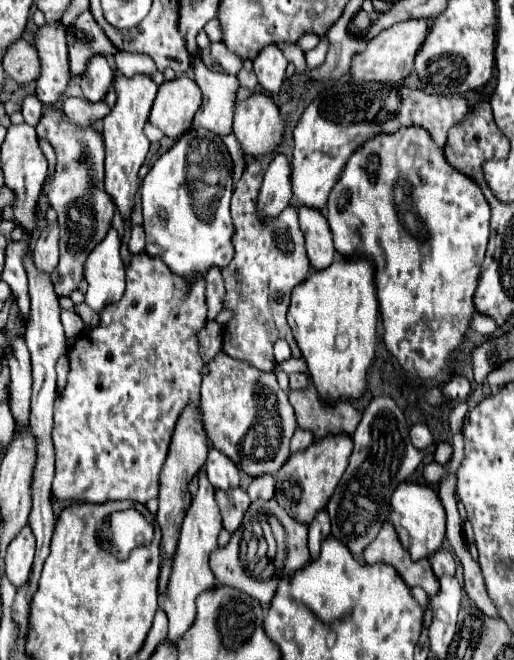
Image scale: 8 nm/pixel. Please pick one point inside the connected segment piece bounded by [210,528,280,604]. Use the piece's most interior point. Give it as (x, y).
(225, 562)

